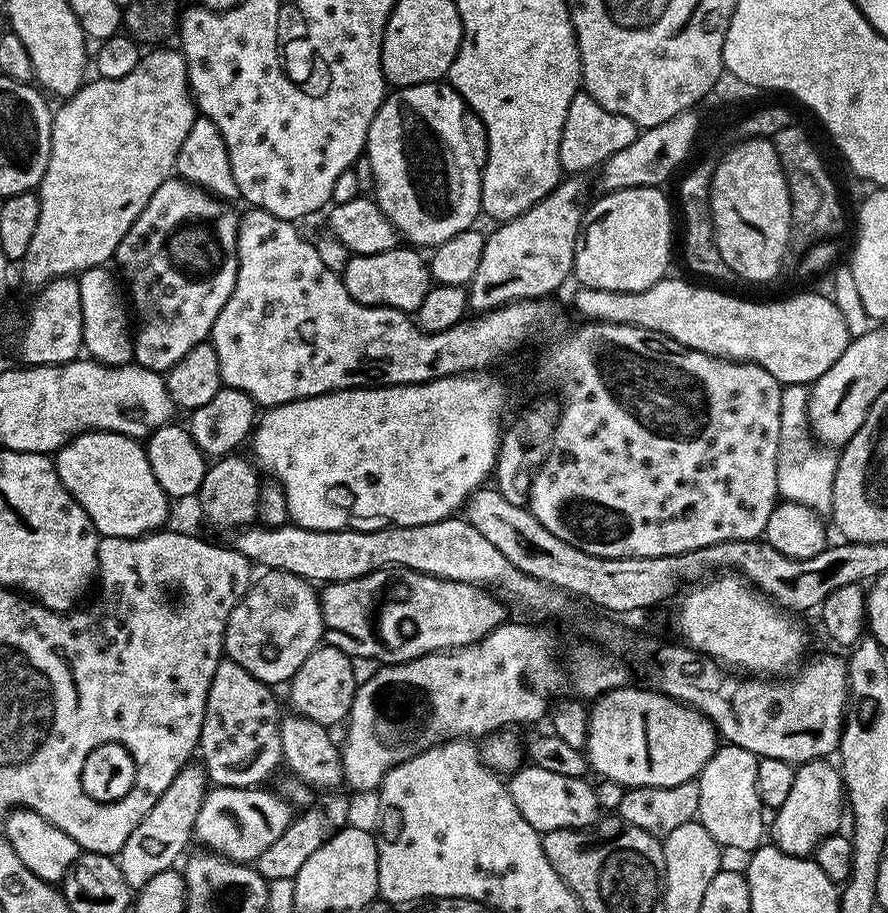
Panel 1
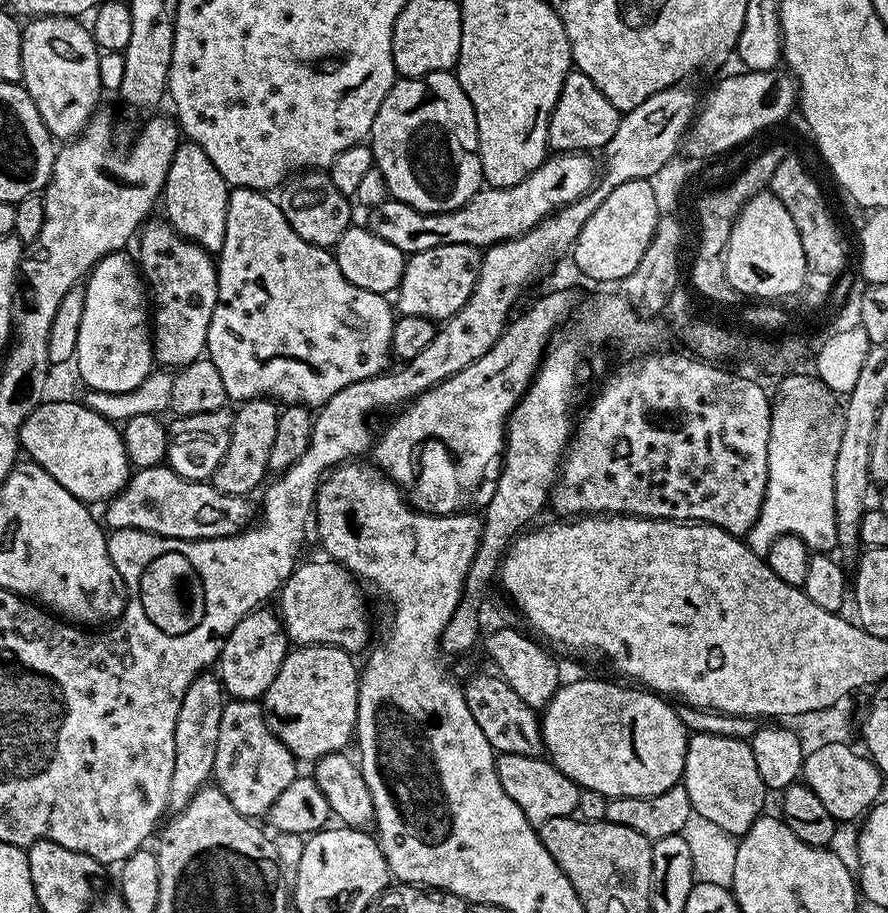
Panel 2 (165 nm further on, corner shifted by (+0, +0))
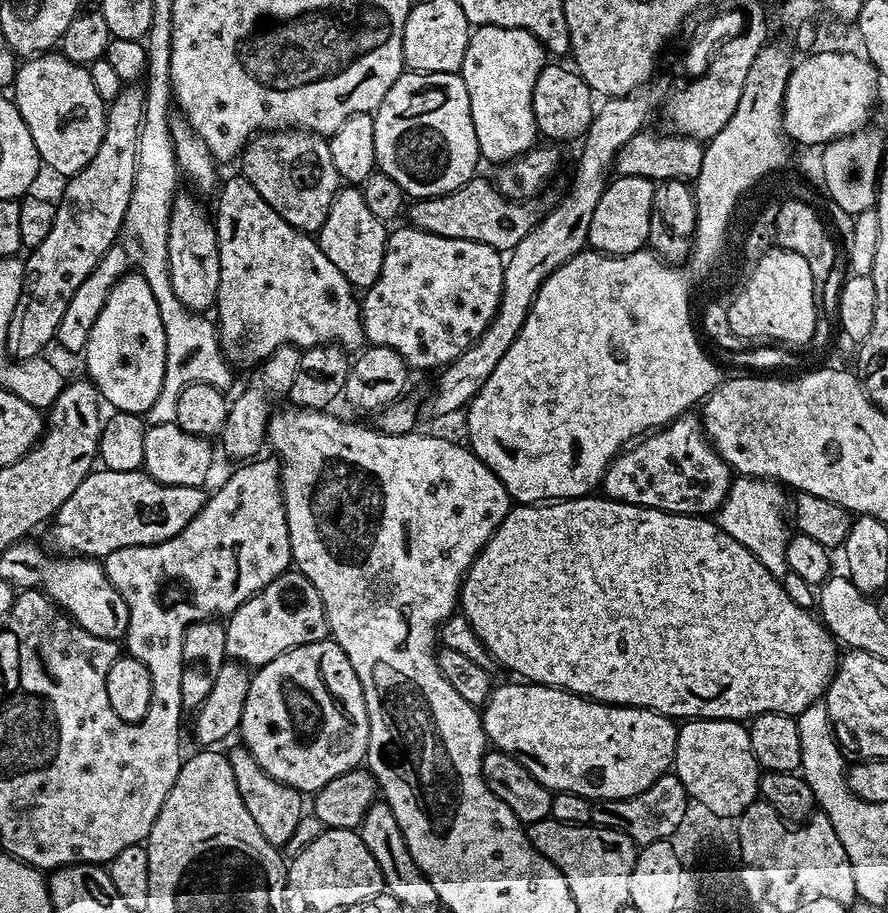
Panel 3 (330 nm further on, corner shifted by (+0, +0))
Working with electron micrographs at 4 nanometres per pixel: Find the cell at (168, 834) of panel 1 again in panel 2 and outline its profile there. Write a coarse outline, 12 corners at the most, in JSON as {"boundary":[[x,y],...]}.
{"boundary":[[219,675],[190,682],[174,726],[169,809],[212,780],[226,703]]}

